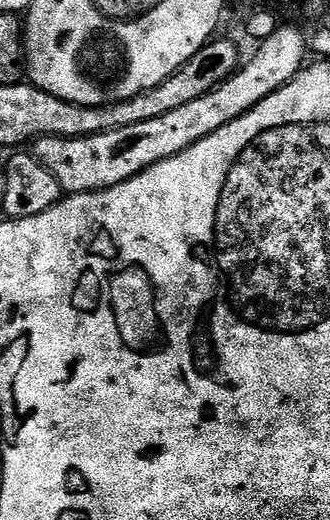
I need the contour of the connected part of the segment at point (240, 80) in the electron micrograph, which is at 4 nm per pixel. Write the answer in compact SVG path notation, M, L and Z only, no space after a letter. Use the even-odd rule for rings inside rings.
M280 27L255 49L258 50L254 58L247 65L245 62L238 72L217 85L211 93L192 99L192 103L184 103L184 107L176 107L176 111L168 111L168 115L160 115L160 119L148 119L148 123L132 123L132 127L120 127L87 137L39 137L32 145L34 157L48 171L52 171L52 175L56 175L66 195L94 193L132 179L148 167L182 153L189 145L195 145L200 139L212 135L220 127L256 107L256 103L268 99L268 95L301 73L308 61L301 28Z

